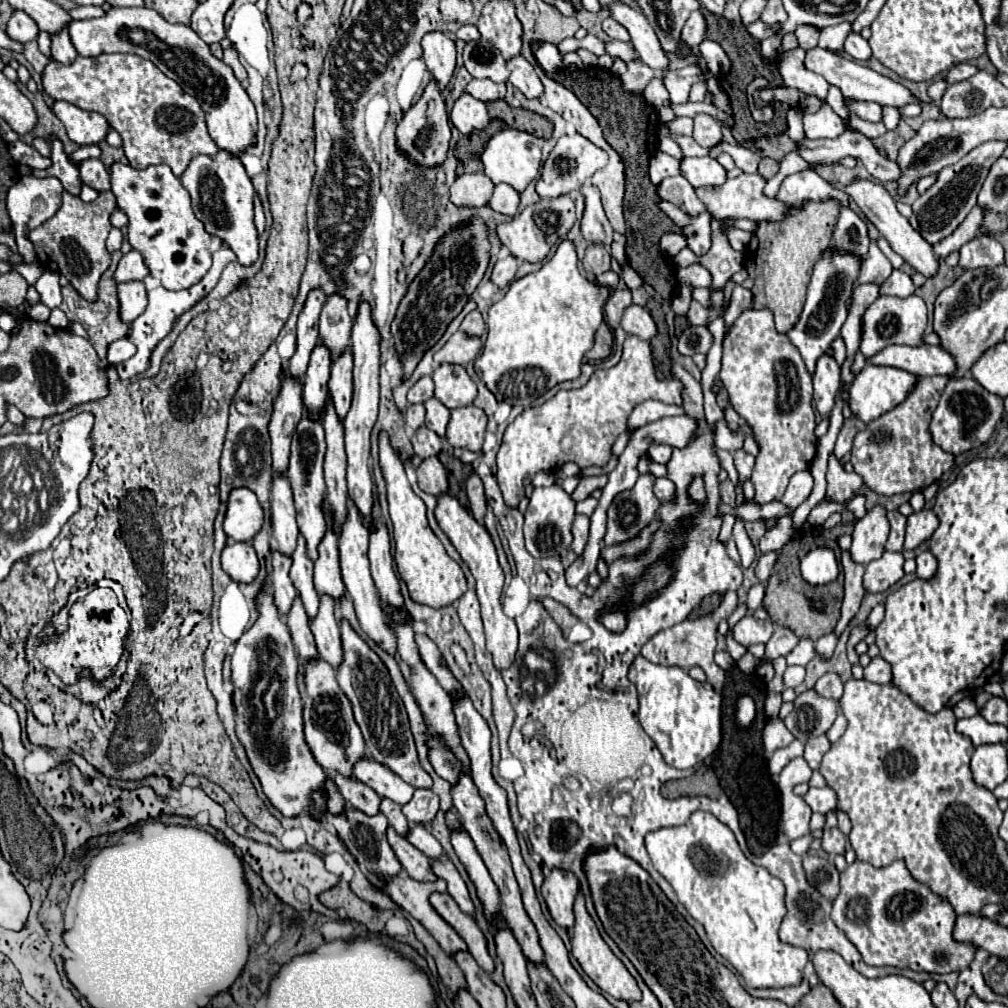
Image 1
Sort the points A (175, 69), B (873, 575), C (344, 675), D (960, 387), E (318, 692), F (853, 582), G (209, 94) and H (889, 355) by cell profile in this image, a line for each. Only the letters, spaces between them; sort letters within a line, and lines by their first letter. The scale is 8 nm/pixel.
A G
B
C
D
E
F
H

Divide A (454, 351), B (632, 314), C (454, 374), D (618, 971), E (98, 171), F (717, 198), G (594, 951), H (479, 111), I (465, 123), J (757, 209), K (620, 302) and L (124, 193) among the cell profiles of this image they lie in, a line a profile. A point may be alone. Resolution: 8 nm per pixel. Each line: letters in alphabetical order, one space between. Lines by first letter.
A
B
C
D G
E
F J
H I
K
L

